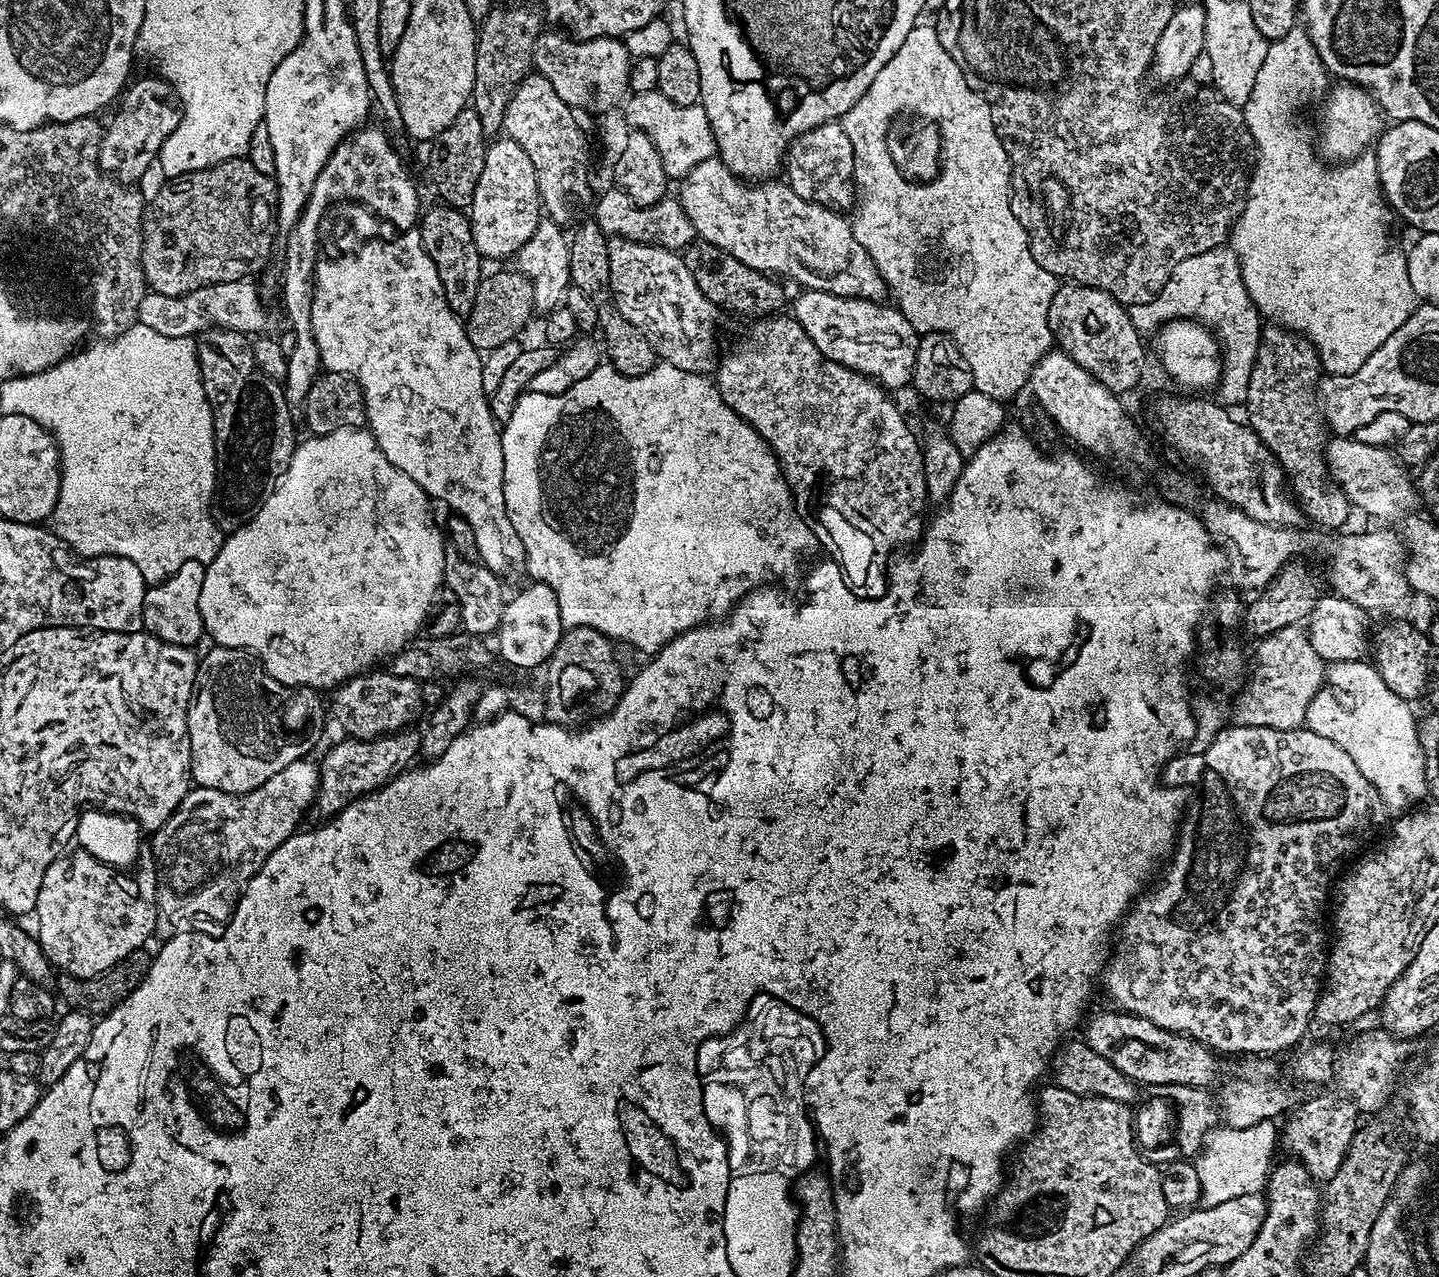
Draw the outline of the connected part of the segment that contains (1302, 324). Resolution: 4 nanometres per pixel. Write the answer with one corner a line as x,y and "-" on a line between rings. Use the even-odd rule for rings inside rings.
1293,30
1281,40
1269,43
1266,58
1263,59
1258,76
1254,81
1254,88
1251,91
1252,101
1251,104
1248,104
1247,116
1252,128
1258,163
1254,171
1253,183
1248,191
1246,211
1242,214
1242,218
1237,220
1230,249
1237,256
1241,266
1242,281
1245,282
1246,290
1249,291
1249,296
1261,317
1273,325
1279,325
1291,332
1299,333
1307,339
1316,348
1316,352
1320,356
1321,369
1325,373
1333,376
1345,376
1346,374
1354,374
1354,370
1358,370
1358,366
1362,366
1362,362
1366,362
1366,358
1370,358
1370,354
1374,354
1374,350
1378,350
1378,346
1382,346
1382,342
1386,342
1386,338
1390,338
1390,334
1394,334
1394,330
1398,330
1398,326
1402,326
1402,322
1406,322
1406,318
1410,318
1410,314
1416,312
1418,301
1414,294
1414,286
1410,286
1408,268
1392,249
1390,238
1386,235
1384,228
1382,209
1377,207
1376,192
1372,186
1372,183
1375,183
1373,171
1375,159
1367,158
1360,160
1359,163
1351,163
1351,168
1346,168
1343,171
1325,171
1309,152
1308,146
1312,143
1313,137
1308,134
1306,129
1296,125
1296,108
1306,107
1311,100
1317,99
1319,101
1330,88
1330,77
1324,70
1322,58
1318,58
1318,50
1314,50
1310,38
1303,31
1299,31

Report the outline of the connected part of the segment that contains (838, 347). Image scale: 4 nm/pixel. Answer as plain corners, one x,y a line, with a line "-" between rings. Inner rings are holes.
804,290
799,294
790,315
826,358
870,377
889,390
908,388
913,383
920,336
899,308
888,302
846,298
829,292

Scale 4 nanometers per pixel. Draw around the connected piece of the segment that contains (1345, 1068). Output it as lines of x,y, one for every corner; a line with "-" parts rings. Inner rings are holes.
1391,1031
1368,1032
1360,1039
1356,1048
1348,1053
1341,1053
1334,1065
1334,1084
1337,1084
1343,1095
1355,1100
1361,1113
1376,1112
1388,1104
1396,1083
1400,1080
1400,1071
1408,1060
1408,1050
1399,1039
1394,1038

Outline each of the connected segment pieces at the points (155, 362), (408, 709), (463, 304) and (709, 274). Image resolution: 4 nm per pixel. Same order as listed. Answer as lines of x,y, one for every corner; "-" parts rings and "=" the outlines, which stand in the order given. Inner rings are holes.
135,323
132,327
121,332
119,336
105,339
103,342
105,344
89,343
87,346
79,349
75,354
69,355
67,358
61,360
59,364
55,364
53,368
47,368
46,371
42,373
42,380
45,380
45,412
44,416
42,415
43,425
45,430
55,438
56,448
60,451
60,489
58,490
58,502
54,506
54,510
50,517
50,528
51,531
56,533
58,538
62,538
62,542
66,542
68,544
69,549
71,549
77,557
91,558
93,556
121,556
130,562
134,562
134,566
138,566
138,570
142,570
142,578
145,582
149,585
156,585
162,583
166,579
169,579
176,571
178,571
180,566
185,565
186,562
190,562
191,559
196,559
198,562
207,566
207,564
218,554
218,550
222,543
220,527
217,526
216,520
212,517
212,497
217,495
218,492
218,481
216,479
216,438
215,436
210,438
200,438
200,436
202,436
200,432
196,432
196,434
194,434
194,432
180,432
180,424
178,424
178,420
180,420
180,400
188,400
188,406
192,404
192,408
194,408
194,402
197,402
196,406
198,406
198,402
202,402
207,405
208,399
204,393
204,383
200,377
200,363
196,357
196,345
191,339
189,339
189,337
174,337
169,339
163,334
158,334
155,330
150,330
150,327
148,326
=
372,670
367,674
361,674
358,676
351,676
349,680
344,681
342,684
337,684
334,691
331,693
332,696
332,704
330,700
330,716
337,720
340,723
341,733
347,734
351,739
354,740
373,740
374,738
378,738
379,736
388,736
392,732
400,732
403,728
409,727
413,723
412,719
415,718
416,715
419,714
420,710
422,711
422,703
420,696
421,689
421,681
415,680
410,677
399,677
398,674
394,674
389,670
383,670
383,672
376,672
380,670
=
443,202
437,203
437,205
437,208
432,208
429,212
427,209
421,215
418,221
418,231
426,254
430,254
430,262
434,262
434,270
438,270
438,278
442,282
442,294
446,298
450,310
454,310
461,318
467,318
474,306
474,294
478,294
478,286
482,279
482,271
480,272
482,257
479,250
475,248
475,240
471,236
469,217
459,208
449,208
=
695,239
682,255
702,294
723,311
730,310
750,318
749,320
757,320
771,317
783,309
781,306
784,290
777,279
759,269
746,266
713,243

